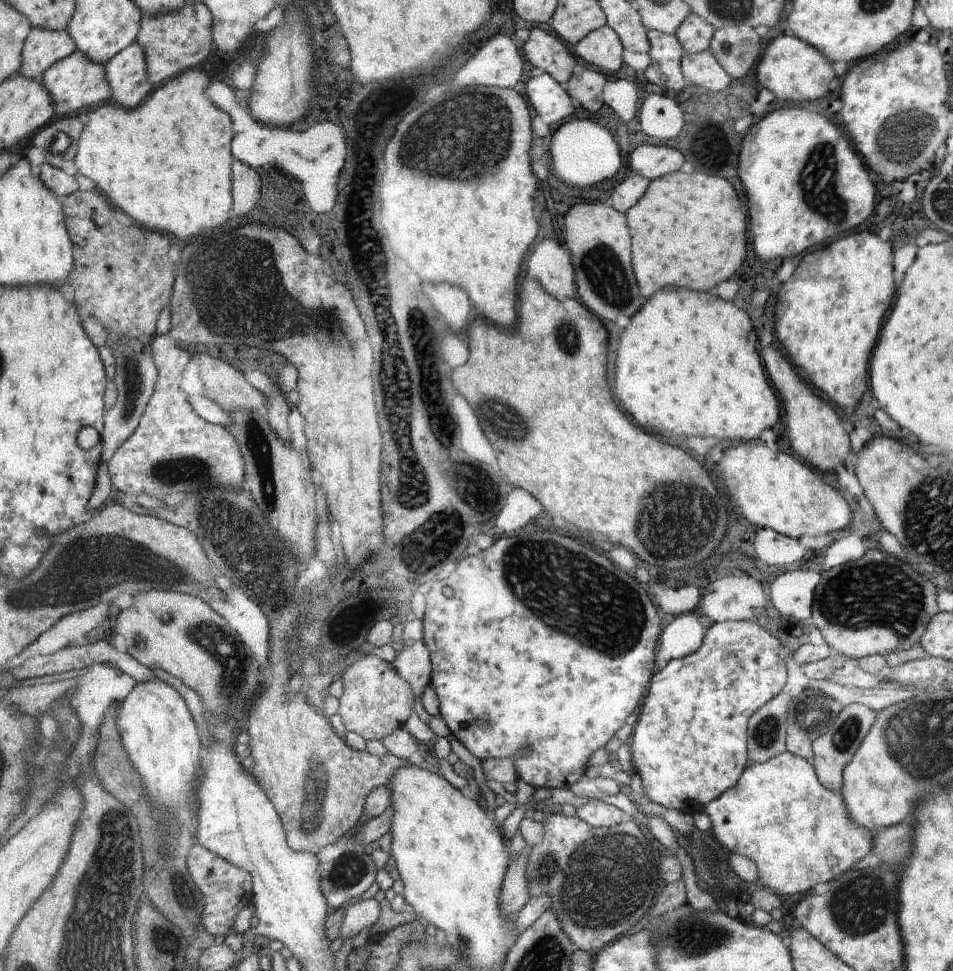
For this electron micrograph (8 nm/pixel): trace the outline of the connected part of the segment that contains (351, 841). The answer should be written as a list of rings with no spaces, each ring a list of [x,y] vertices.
[[[354,830],[316,854],[320,870],[320,890],[325,896],[326,904],[334,911],[361,898],[376,880],[377,870],[372,856],[365,852],[364,844],[356,840],[356,836],[358,832]]]

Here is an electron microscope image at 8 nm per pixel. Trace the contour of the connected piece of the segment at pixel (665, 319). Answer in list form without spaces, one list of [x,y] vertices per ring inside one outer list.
[[[688,288],[658,290],[642,306],[642,310],[638,310],[638,314],[634,314],[634,318],[630,320],[630,324],[624,328],[624,332],[620,336],[618,352],[616,352],[614,392],[616,392],[622,408],[626,410],[626,414],[636,418],[636,422],[646,430],[648,430],[648,420],[650,420],[652,432],[658,432],[658,434],[668,432],[674,438],[678,438],[678,436],[680,438],[682,436],[712,436],[712,438],[720,438],[720,440],[756,440],[764,428],[770,428],[780,418],[780,402],[774,396],[774,390],[770,388],[770,384],[766,382],[766,372],[764,372],[764,366],[756,352],[756,342],[758,342],[758,338],[754,334],[752,320],[746,316],[744,310],[736,308],[732,302],[724,302],[718,296],[704,294],[704,292],[690,292]]]

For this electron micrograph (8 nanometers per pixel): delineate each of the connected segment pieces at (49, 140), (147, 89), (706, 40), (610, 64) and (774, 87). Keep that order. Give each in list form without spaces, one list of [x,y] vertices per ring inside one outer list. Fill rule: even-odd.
[[[77,114],[60,117],[34,138],[32,146],[42,148],[47,164],[62,169],[64,162],[75,160],[80,132],[84,126],[86,124],[82,123]]]
[[[136,42],[104,66],[106,79],[112,88],[112,102],[120,107],[138,108],[154,90],[148,78],[145,51]]]
[[[690,13],[678,27],[675,35],[686,53],[698,54],[709,50],[715,30],[704,18]]]
[[[607,25],[586,34],[586,37],[576,44],[576,56],[582,59],[582,62],[610,72],[616,72],[622,66],[624,52],[618,34]]]
[[[786,32],[770,41],[762,60],[758,64],[758,82],[770,90],[778,100],[818,100],[826,96],[828,84],[834,78],[834,70],[838,70],[822,52],[818,52],[814,46],[806,44],[798,36]]]

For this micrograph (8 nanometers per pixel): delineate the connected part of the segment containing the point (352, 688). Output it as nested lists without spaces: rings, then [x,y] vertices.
[[[361,654],[346,668],[341,680],[344,683],[344,692],[339,699],[340,708],[337,714],[340,714],[342,722],[349,732],[358,734],[363,742],[367,740],[382,741],[388,734],[392,734],[396,728],[405,728],[405,724],[412,714],[415,696],[410,684],[398,674],[396,668],[390,662],[381,660],[374,654]]]

